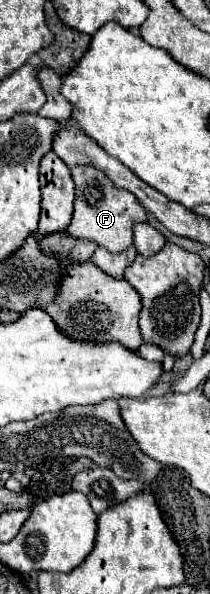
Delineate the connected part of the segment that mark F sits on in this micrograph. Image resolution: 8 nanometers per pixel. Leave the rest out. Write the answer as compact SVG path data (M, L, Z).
M78 166L72 170L72 180L76 184L76 200L74 200L74 216L66 234L72 238L90 240L112 254L120 254L132 246L132 228L138 222L146 222L146 210L138 206L134 194L126 194L126 190L114 190L110 182L106 182L106 174L100 170L90 170L90 166Z

